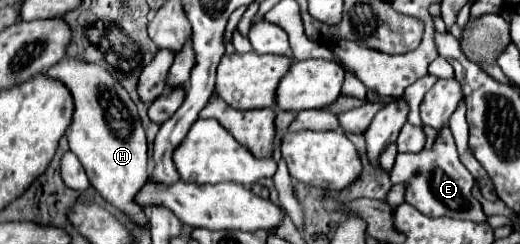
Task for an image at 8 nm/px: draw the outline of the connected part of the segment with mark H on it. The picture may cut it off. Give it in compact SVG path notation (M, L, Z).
M65 59L53 65L47 75L61 79L75 99L69 149L79 157L91 185L109 205L121 209L135 227L147 227L149 217L145 209L139 209L139 205L135 205L139 189L143 189L143 183L149 181L147 141L141 119L137 115L137 107L131 101L129 93L99 65L89 65L73 59Z

